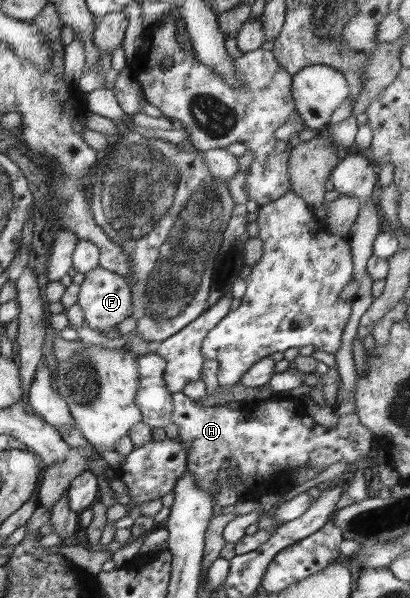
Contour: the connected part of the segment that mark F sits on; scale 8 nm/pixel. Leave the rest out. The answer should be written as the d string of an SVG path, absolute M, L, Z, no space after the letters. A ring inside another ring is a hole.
M98 266L85 274L85 279L79 288L77 303L84 312L84 321L87 326L99 330L99 332L113 332L114 328L120 327L119 324L132 317L133 292L131 284L123 276Z

